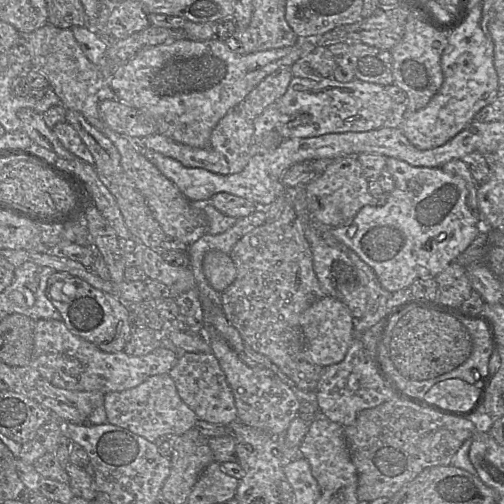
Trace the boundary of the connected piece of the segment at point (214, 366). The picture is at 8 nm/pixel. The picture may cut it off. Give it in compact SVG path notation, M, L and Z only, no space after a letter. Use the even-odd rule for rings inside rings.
M186 352L170 370L169 375L179 396L195 412L198 419L224 426L231 426L238 420L233 392L212 352Z

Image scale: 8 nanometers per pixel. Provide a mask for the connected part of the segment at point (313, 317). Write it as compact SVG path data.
M328 295L317 300L301 314L300 326L310 359L322 367L341 362L355 337L355 319L349 308Z

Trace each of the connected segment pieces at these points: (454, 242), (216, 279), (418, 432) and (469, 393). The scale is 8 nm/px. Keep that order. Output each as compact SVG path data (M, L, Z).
M387 157L386 169L392 174L395 187L385 205L365 205L349 225L333 228L331 232L373 269L384 289L393 293L409 288L417 279L435 278L480 234L483 224L479 213L467 204L468 190L460 176L442 168L412 166L393 157Z
M218 250L209 251L203 261L204 274L212 286L222 293L235 280L237 270L229 254Z
M395 396L376 407L360 411L353 424L343 427L350 457L358 473L358 500L369 502L381 497L390 499L427 467L451 465L463 442L476 432L473 419L447 415Z
M451 378L432 386L423 397L428 403L447 410L471 410L478 401L480 389L459 378Z

